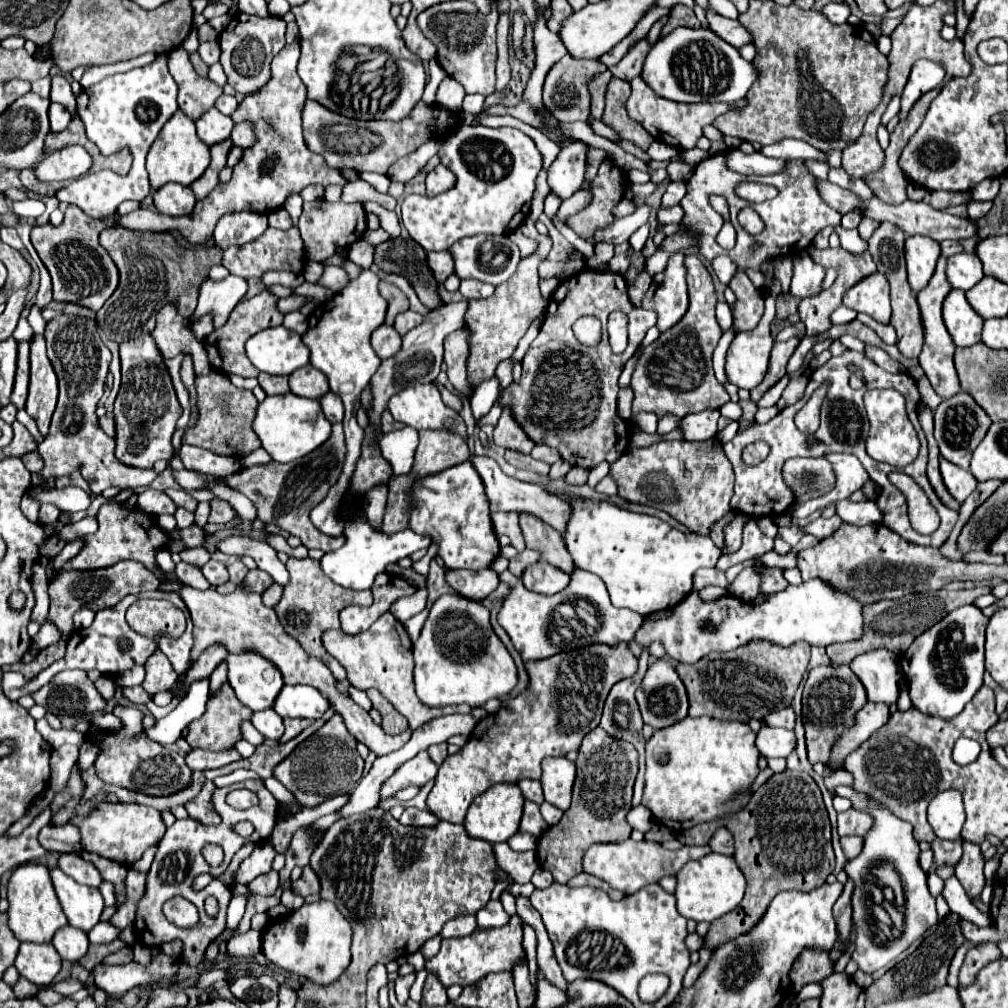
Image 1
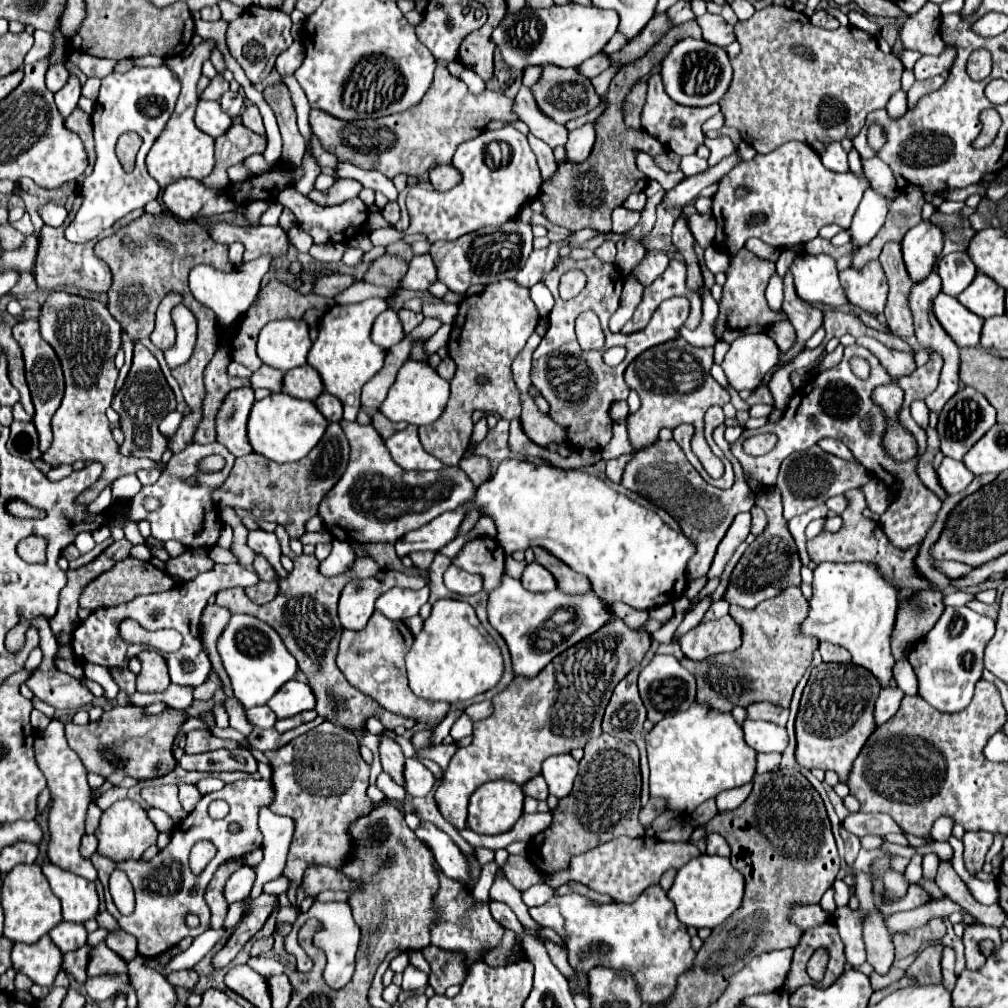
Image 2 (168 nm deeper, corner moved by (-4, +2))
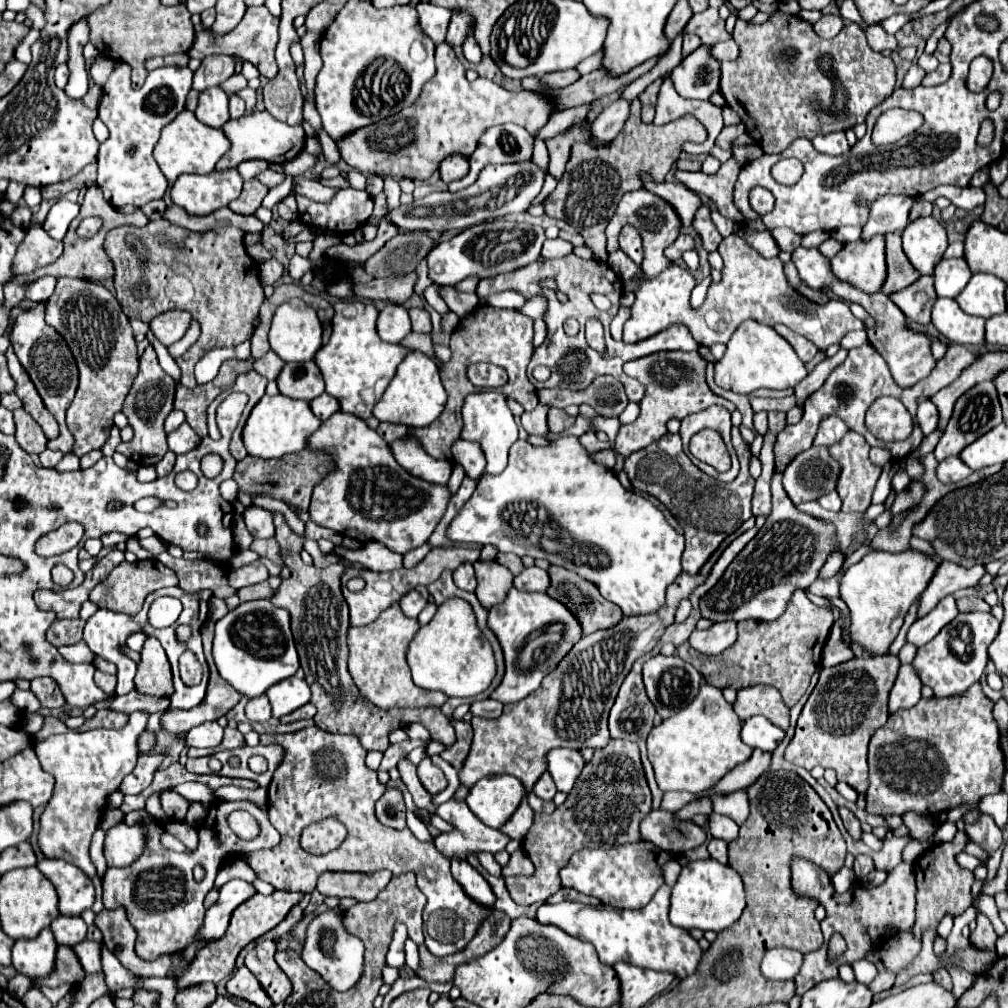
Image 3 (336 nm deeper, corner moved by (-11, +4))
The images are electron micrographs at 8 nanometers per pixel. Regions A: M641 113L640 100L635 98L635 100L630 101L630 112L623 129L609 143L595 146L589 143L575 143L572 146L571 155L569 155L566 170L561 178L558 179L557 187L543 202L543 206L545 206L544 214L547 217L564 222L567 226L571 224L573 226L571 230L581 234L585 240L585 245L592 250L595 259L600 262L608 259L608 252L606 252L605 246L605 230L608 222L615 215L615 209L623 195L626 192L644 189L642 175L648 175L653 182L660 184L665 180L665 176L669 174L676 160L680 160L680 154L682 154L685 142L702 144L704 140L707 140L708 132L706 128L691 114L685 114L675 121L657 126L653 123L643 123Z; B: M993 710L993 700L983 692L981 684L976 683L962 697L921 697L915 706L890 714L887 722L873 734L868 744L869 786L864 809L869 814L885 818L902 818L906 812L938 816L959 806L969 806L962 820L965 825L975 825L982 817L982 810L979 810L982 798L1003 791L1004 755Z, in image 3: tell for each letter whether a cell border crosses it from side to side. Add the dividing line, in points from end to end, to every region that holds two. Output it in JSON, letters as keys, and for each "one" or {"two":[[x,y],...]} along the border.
{"A":"one","B":"one"}

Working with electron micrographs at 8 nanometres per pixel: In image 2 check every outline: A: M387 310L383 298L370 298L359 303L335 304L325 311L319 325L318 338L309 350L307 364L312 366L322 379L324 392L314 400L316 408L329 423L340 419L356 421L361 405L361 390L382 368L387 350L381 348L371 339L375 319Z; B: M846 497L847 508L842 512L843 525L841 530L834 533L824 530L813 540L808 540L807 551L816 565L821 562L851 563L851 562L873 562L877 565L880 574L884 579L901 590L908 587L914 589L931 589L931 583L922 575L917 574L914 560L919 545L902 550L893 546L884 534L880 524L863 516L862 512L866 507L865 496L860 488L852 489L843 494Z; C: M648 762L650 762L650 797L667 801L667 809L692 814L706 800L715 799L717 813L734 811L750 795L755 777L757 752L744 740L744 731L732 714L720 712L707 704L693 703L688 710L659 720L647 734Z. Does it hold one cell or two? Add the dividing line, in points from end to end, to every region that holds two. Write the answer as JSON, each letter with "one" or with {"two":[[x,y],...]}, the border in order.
{"A":{"two":[[325,391],[331,393],[341,403],[343,418]]},"B":"one","C":{"two":[[752,781],[738,787],[725,789],[715,799]]}}

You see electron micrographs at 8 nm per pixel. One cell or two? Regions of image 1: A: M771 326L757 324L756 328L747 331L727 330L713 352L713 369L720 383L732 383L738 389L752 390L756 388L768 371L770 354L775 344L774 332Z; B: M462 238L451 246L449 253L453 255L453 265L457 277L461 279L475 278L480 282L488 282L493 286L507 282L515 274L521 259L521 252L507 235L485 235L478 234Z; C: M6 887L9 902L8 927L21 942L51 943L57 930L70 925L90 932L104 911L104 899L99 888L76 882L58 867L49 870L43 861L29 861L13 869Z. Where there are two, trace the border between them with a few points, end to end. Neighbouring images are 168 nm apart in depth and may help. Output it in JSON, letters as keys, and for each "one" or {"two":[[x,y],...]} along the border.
{"A":{"two":[[735,331],[724,356],[725,375],[729,382]]},"B":"one","C":{"two":[[50,870],[51,883],[68,924]]}}

